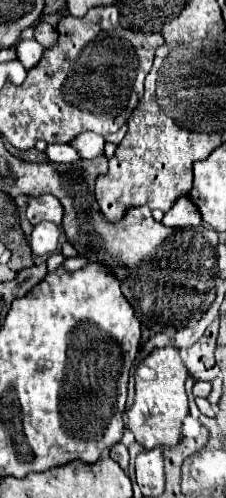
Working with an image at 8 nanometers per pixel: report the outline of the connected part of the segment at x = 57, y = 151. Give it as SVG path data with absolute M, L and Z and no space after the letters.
M51 144L47 146L47 156L51 162L61 162L61 164L73 164L81 160L79 152L71 144Z

